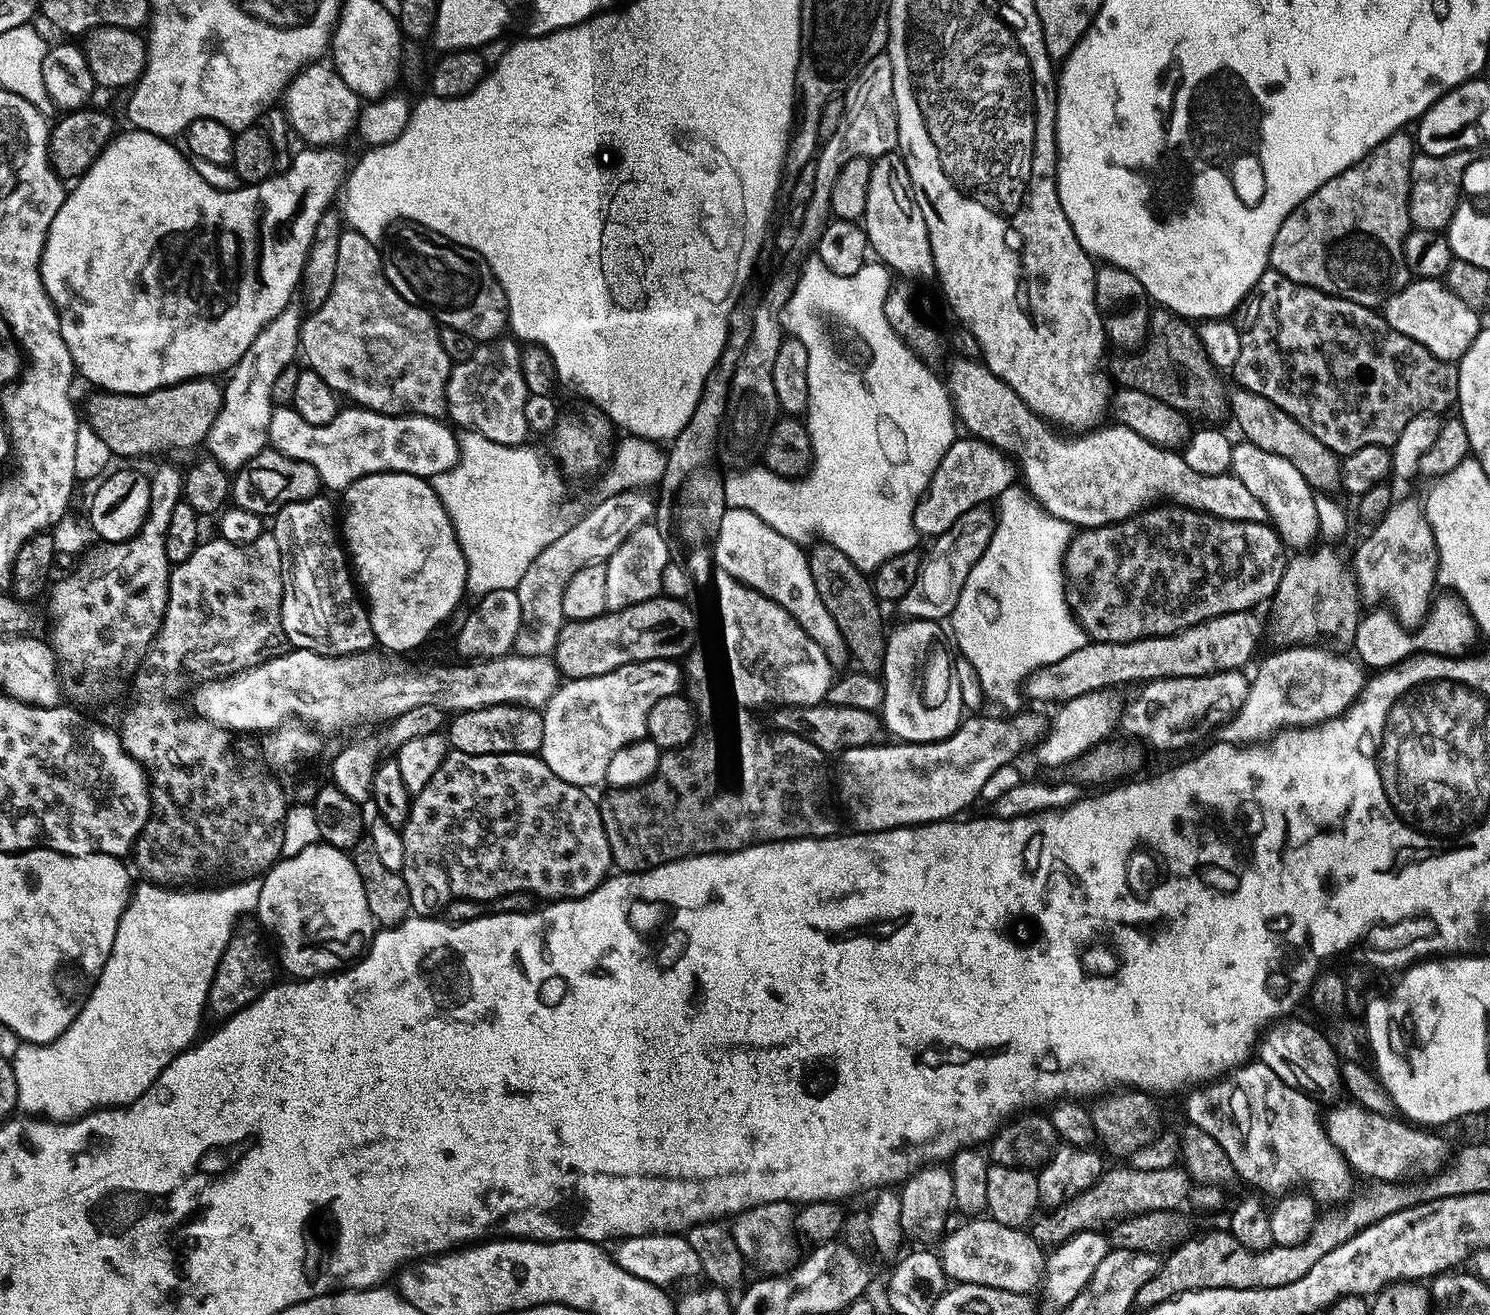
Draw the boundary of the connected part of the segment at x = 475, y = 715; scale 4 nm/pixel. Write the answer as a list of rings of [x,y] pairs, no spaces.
[[[499,704],[489,708],[475,708],[458,712],[446,727],[448,743],[457,752],[466,754],[490,754],[491,752],[539,753],[542,746],[543,715],[535,708],[518,704]]]

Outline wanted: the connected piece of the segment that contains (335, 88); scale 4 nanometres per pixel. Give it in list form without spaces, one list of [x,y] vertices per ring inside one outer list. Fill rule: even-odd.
[[[308,62],[299,69],[282,92],[284,112],[288,115],[288,124],[304,139],[308,146],[330,146],[348,127],[353,127],[362,107],[361,97],[356,95],[346,82],[336,73],[331,63]]]

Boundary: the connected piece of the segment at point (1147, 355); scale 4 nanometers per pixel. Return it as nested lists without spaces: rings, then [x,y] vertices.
[[[1153,307],[1148,313],[1147,335],[1142,343],[1135,350],[1120,355],[1124,356],[1112,360],[1111,376],[1119,387],[1142,390],[1142,394],[1150,394],[1150,398],[1158,398],[1158,402],[1166,402],[1166,406],[1183,414],[1202,412],[1216,416],[1225,411],[1226,388],[1220,385],[1221,373],[1210,362],[1199,331],[1176,312]]]

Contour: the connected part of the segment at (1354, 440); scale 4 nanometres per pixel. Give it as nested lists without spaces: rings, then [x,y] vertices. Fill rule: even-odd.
[[[1271,270],[1264,272],[1260,281],[1256,283],[1254,296],[1257,296],[1256,317],[1253,318],[1252,325],[1248,329],[1245,327],[1241,331],[1238,362],[1230,369],[1231,375],[1236,375],[1235,383],[1239,387],[1250,389],[1254,394],[1262,394],[1262,398],[1266,398],[1270,402],[1274,402],[1274,406],[1286,410],[1286,414],[1290,414],[1290,418],[1294,418],[1306,430],[1310,430],[1310,434],[1314,434],[1314,438],[1318,438],[1318,442],[1322,442],[1329,450],[1335,452],[1337,457],[1349,456],[1351,452],[1357,452],[1366,446],[1382,446],[1391,449],[1392,445],[1398,442],[1398,434],[1402,434],[1402,430],[1405,428],[1406,422],[1410,422],[1410,418],[1421,416],[1423,412],[1444,414],[1448,407],[1456,404],[1457,365],[1430,354],[1430,350],[1426,350],[1426,346],[1414,342],[1414,338],[1406,338],[1406,334],[1398,334],[1398,330],[1388,327],[1388,323],[1385,322],[1379,311],[1362,306],[1358,302],[1343,300],[1340,296],[1330,296],[1326,292],[1320,292],[1316,288],[1286,278],[1286,274]]]

